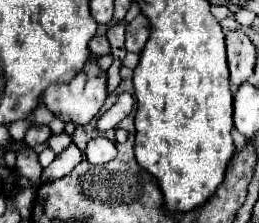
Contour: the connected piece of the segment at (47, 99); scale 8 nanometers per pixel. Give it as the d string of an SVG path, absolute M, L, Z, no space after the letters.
M97 39L91 43L91 53L89 53L89 59L85 61L83 69L69 81L69 83L63 83L63 85L53 85L53 87L47 87L43 93L41 93L41 103L55 115L59 117L63 123L73 123L75 127L81 127L81 125L87 125L101 109L105 97L107 97L107 87L105 87L105 81L107 81L107 75L105 71L97 65L97 59L101 55L107 55L109 51L99 51L103 49L105 43L97 43Z

